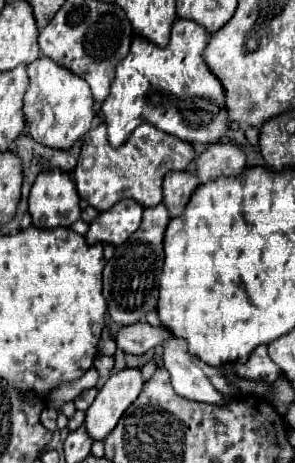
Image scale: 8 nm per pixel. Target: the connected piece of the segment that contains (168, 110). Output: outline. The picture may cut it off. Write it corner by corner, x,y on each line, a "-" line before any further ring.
178,18
172,26
170,42
164,48
140,36
132,40
128,56
118,62
110,96
102,104
108,138
114,148
122,146
144,120
190,144
212,144
220,140
230,122
224,86
202,58
208,38
210,34
202,26

